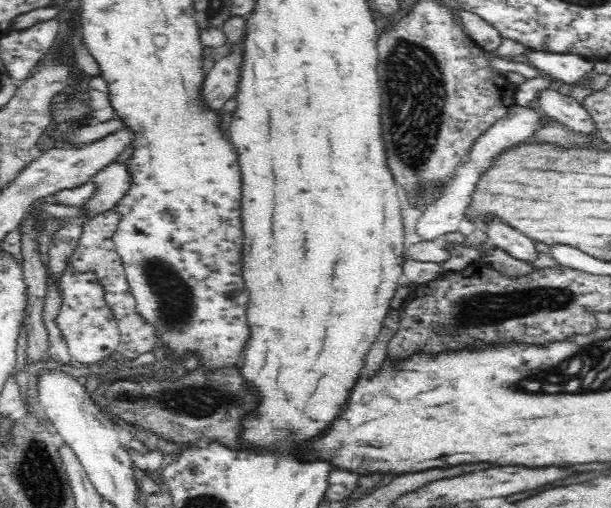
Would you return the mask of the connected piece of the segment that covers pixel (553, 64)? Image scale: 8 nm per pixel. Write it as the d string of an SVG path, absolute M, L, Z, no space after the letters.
M527 48L524 55L533 67L541 69L548 75L548 78L556 79L557 82L567 85L577 84L579 80L589 78L593 72L592 59L573 52Z

